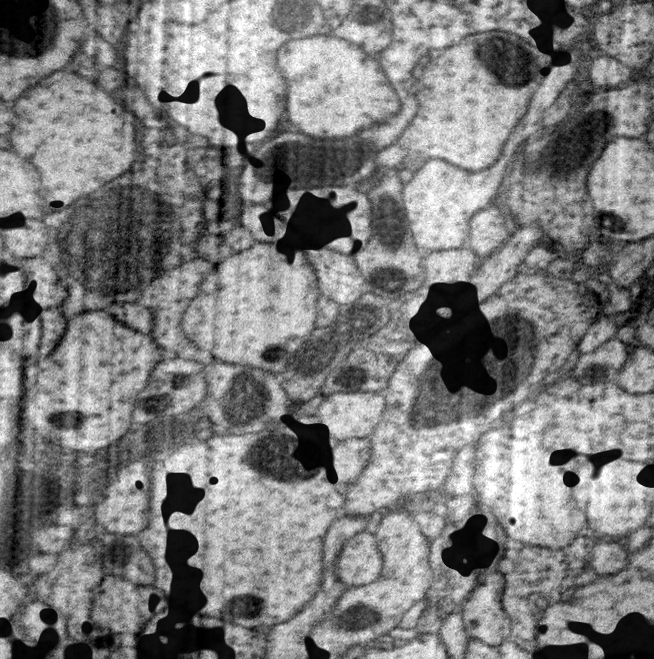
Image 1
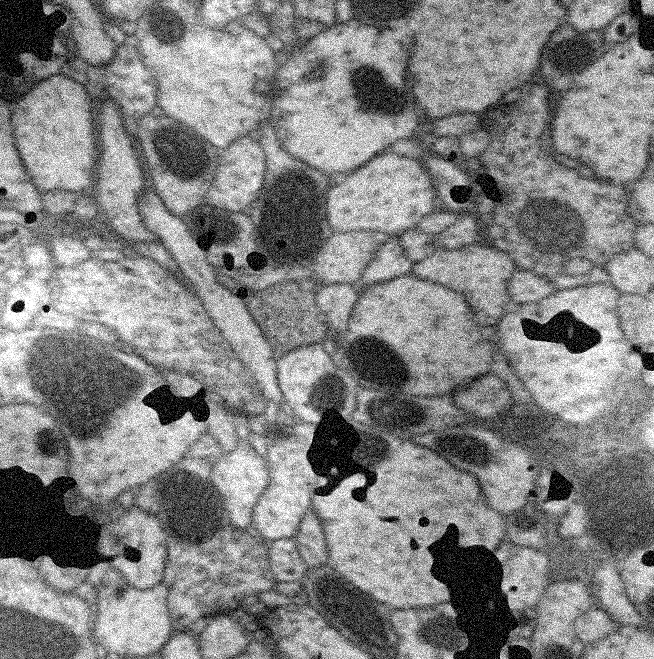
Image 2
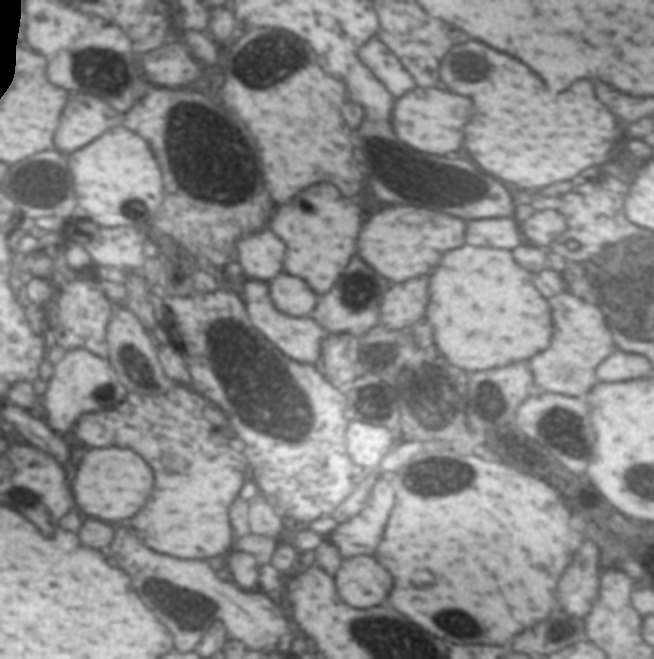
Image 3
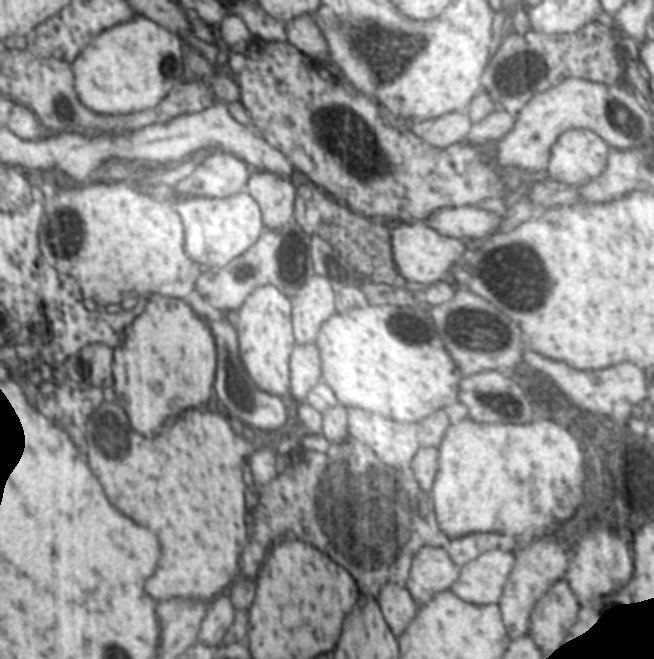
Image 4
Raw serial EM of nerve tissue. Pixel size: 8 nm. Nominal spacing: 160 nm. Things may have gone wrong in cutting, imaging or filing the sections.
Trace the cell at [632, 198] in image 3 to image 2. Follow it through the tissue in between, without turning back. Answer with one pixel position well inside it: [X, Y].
[602, 124]

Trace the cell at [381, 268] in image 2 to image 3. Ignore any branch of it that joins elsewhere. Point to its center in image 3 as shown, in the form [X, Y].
[501, 233]

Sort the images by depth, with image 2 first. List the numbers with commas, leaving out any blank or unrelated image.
2, 4, 1, 3

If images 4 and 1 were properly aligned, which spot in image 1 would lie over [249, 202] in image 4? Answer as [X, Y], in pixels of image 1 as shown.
[454, 235]

